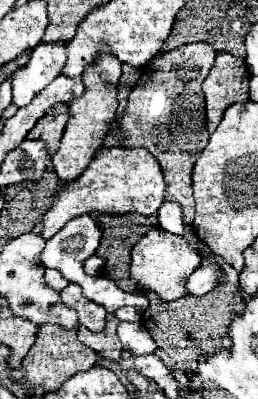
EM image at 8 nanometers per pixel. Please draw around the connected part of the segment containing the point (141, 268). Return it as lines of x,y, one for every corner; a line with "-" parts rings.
154,226
132,248
130,278
140,288
156,292
162,300
178,300
186,296
184,282
198,266
200,266
200,254
194,248
190,248
184,238

